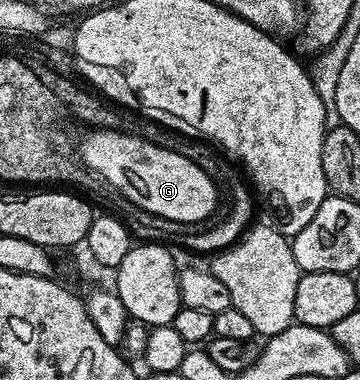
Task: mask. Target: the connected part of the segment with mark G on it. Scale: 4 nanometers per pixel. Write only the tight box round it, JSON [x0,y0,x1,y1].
[77,129,219,222]

